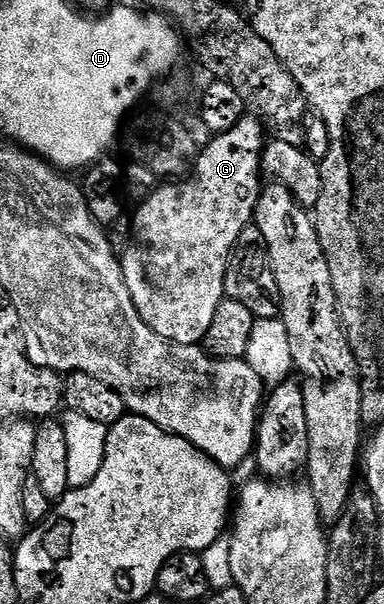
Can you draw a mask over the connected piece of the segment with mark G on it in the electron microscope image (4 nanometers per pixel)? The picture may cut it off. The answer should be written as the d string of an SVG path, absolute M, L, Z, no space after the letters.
M246 113L238 121L238 125L234 125L234 129L230 129L221 135L212 135L209 138L209 143L205 142L203 144L201 153L196 159L196 165L191 174L181 178L179 181L161 182L156 190L137 206L140 208L134 211L132 215L132 240L128 248L122 253L126 289L130 289L130 297L134 301L134 309L138 309L142 321L146 321L146 325L150 325L150 329L154 329L154 333L158 333L163 339L169 339L171 343L181 343L187 347L203 344L206 337L206 329L210 329L211 323L214 322L214 313L218 313L218 305L226 298L224 293L224 278L226 277L228 261L232 258L232 251L236 248L236 242L242 233L242 229L246 229L253 222L256 206L260 200L262 190L262 182L260 183L260 179L262 180L262 160L266 146L264 131L266 132L265 124L255 114Z

